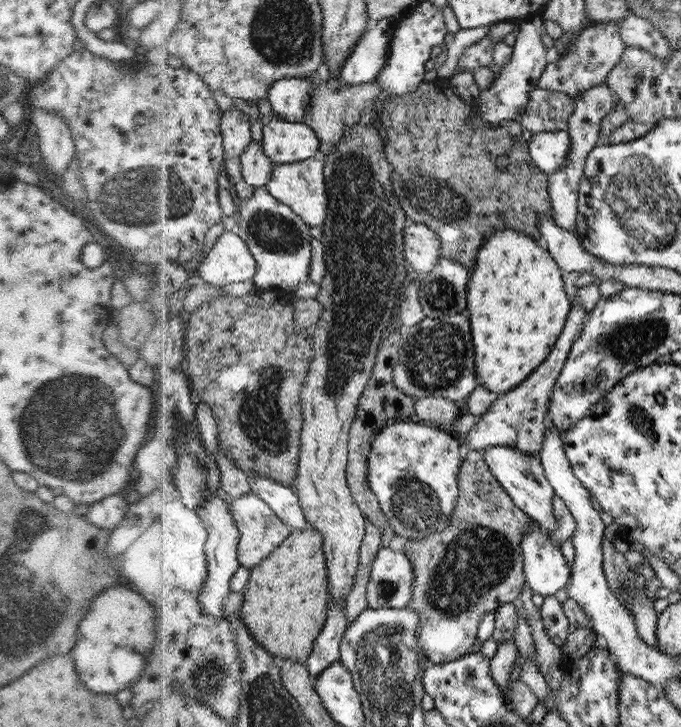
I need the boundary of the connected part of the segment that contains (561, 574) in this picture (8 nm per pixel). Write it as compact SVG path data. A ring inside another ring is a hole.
M540 525L522 536L524 574L534 594L556 596L568 584L571 569L560 547L550 542L548 532Z

